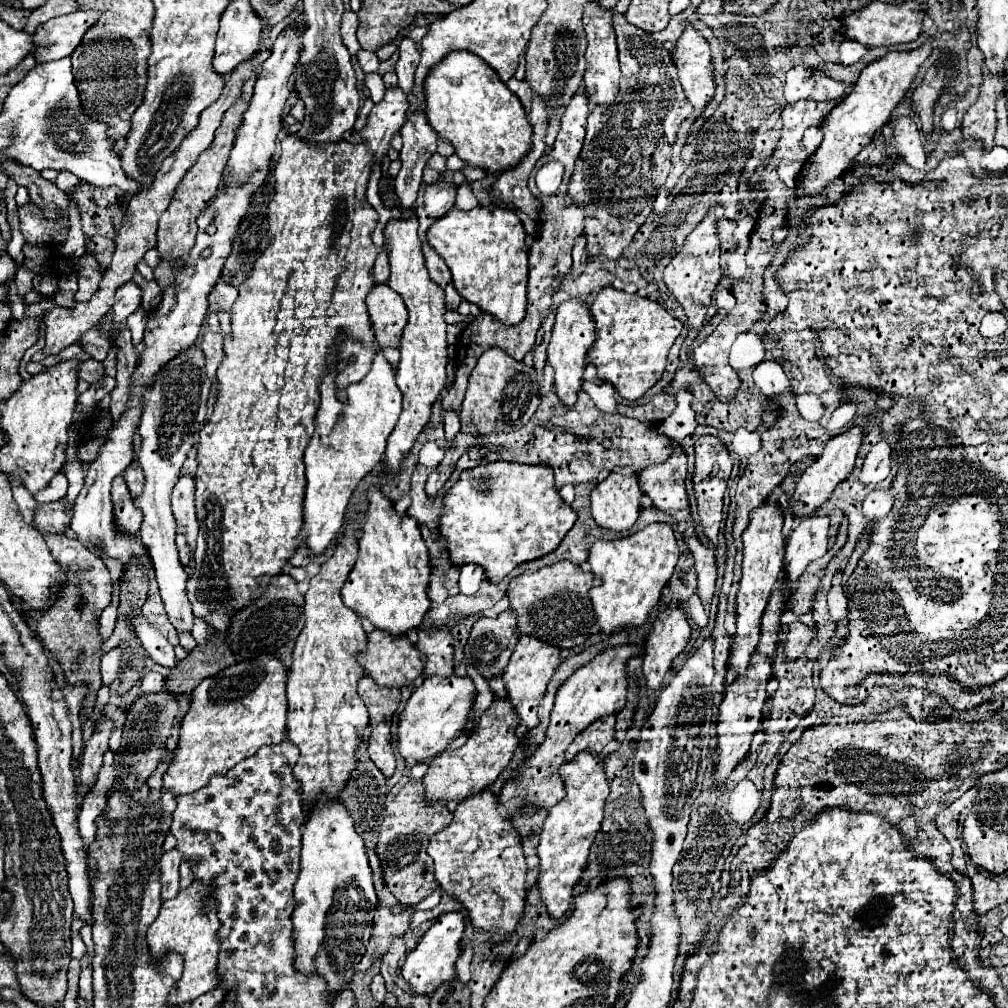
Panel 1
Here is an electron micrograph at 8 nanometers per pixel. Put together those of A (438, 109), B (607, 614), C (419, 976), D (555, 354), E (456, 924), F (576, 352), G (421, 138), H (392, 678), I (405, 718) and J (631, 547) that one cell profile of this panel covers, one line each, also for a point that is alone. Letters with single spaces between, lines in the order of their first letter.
A
B J
C E
D F
G
H
I

